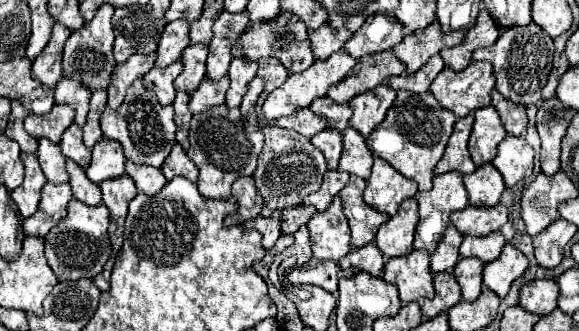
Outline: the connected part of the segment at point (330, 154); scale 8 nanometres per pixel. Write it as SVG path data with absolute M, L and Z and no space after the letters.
M326 127L324 131L312 137L312 145L316 145L316 149L324 153L328 169L338 169L338 159L342 153L342 133L338 129Z

